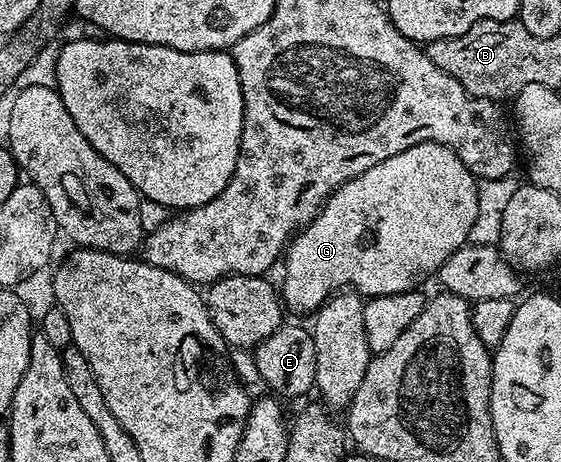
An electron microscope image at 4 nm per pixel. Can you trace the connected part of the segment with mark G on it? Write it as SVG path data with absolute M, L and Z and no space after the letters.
M439 143L413 145L340 185L288 242L281 259L282 302L290 310L292 307L295 311L315 313L332 295L344 289L363 297L416 290L423 285L419 283L425 282L430 275L432 278L439 266L468 242L469 231L477 217L478 186L471 170Z

